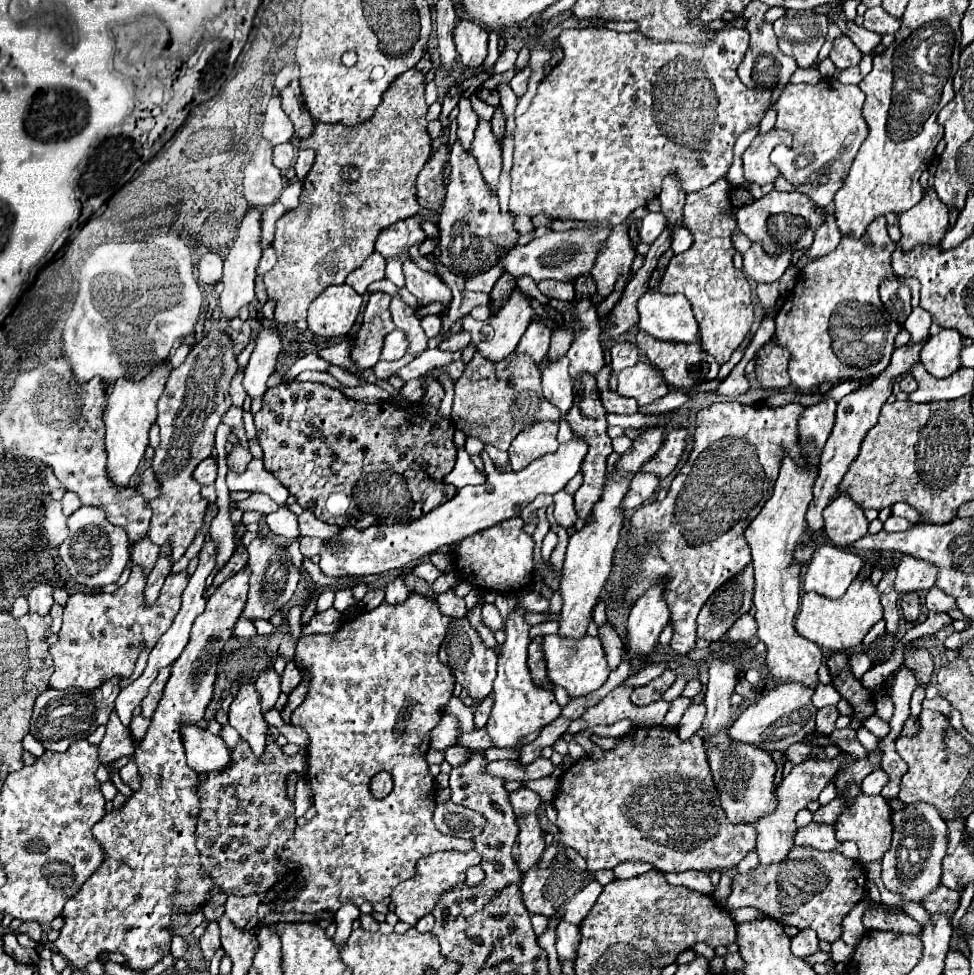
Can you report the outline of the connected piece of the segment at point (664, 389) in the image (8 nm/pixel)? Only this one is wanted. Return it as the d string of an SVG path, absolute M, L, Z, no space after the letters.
M638 361L634 367L626 367L620 371L616 391L624 397L636 399L638 405L650 405L652 401L664 397L670 389L656 367Z

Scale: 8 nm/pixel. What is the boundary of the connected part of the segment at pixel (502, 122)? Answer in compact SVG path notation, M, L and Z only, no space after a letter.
M496 107L494 115L492 115L492 131L494 131L494 133L496 133L496 137L502 141L504 131L506 131L506 119L504 119L504 115L502 115L500 107Z

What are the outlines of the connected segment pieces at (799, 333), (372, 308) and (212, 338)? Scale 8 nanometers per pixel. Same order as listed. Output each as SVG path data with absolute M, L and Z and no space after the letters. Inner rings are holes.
M874 219L860 239L854 235L844 235L840 245L828 255L802 267L796 287L780 307L776 323L776 341L790 351L788 375L800 393L810 393L816 385L834 377L876 377L888 365L894 351L894 337L900 331L900 325L890 319L884 311L884 305L878 295L878 285L884 279L894 279L890 255L894 251L894 241L888 237L886 219Z
M382 291L370 295L370 301L364 311L364 323L356 335L356 347L352 349L352 359L362 369L374 367L378 363L384 337L394 329L388 309L390 299L392 297Z
M208 331L190 351L186 361L172 371L166 389L158 401L160 445L154 449L152 469L160 481L162 495L150 501L154 511L148 537L152 543L172 541L172 561L178 561L202 527L208 501L200 495L200 485L192 479L196 465L210 457L214 447L214 433L222 415L232 405L228 389L238 371L234 341L224 331Z

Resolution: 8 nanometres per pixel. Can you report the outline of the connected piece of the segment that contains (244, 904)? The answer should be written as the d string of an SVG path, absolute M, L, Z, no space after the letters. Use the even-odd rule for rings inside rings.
M228 895L228 901L226 901L226 917L238 929L244 929L246 923L256 915L258 905L260 905L260 897L258 895L248 895L248 897Z

